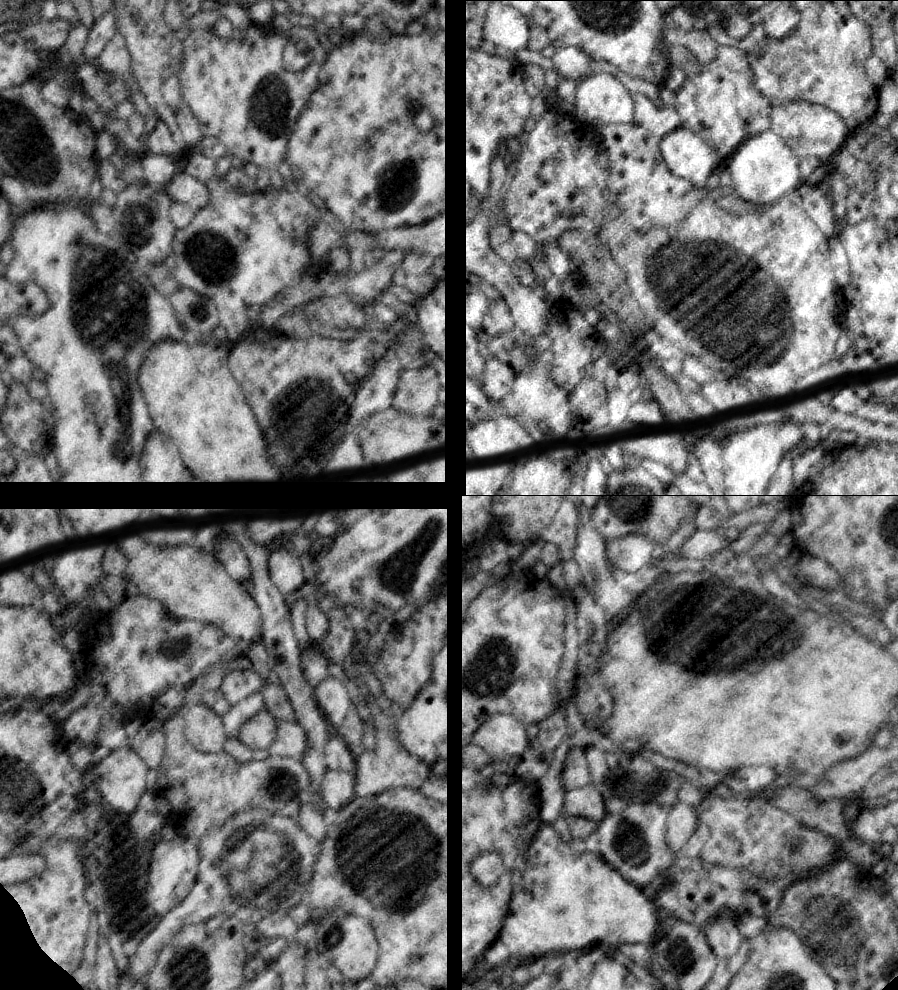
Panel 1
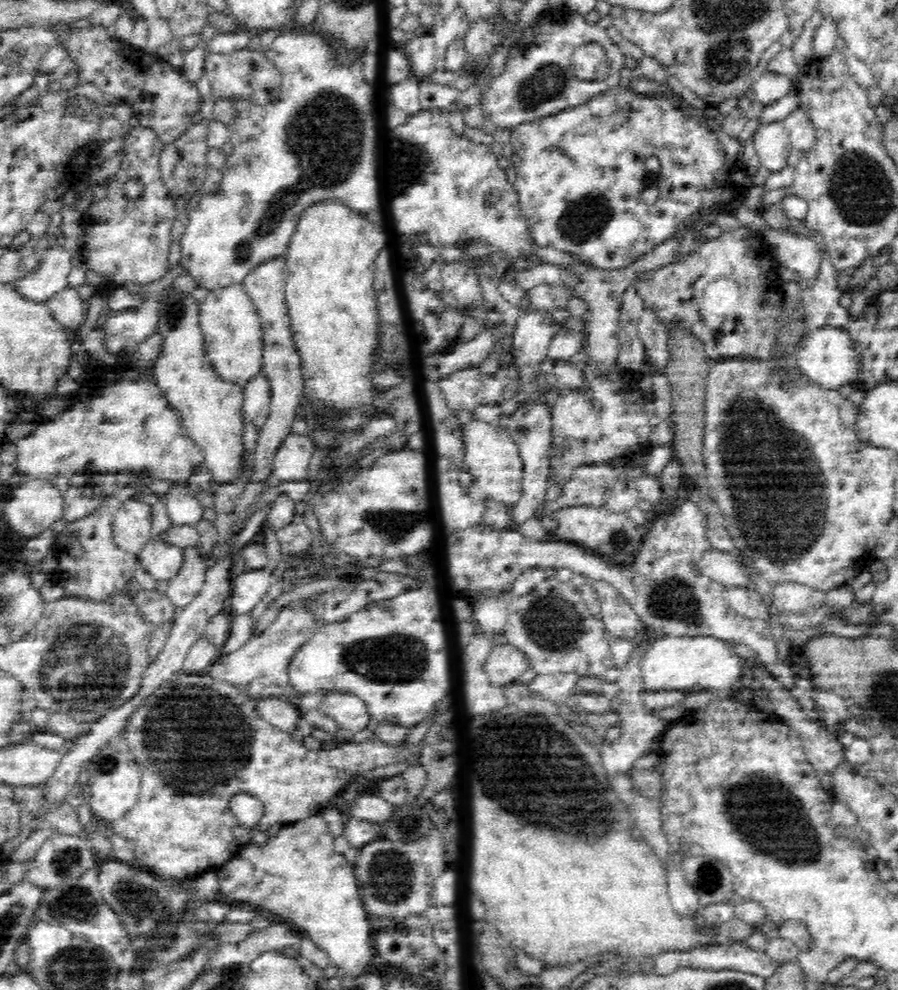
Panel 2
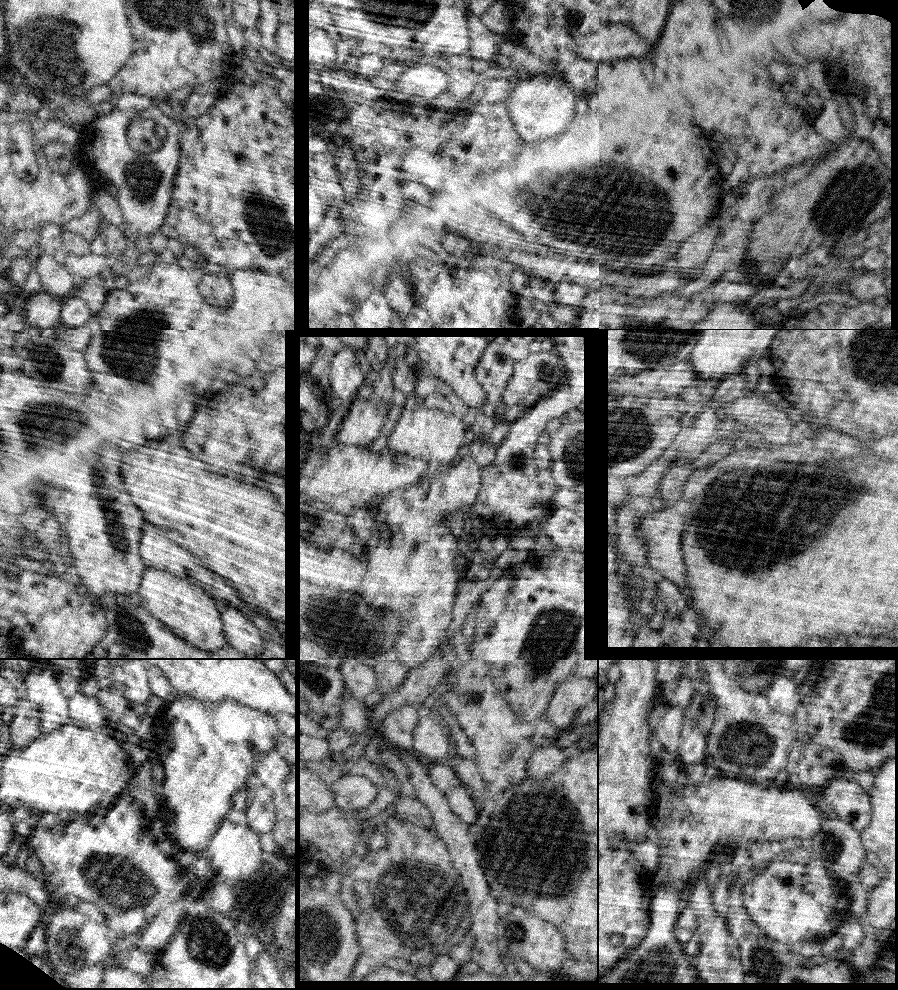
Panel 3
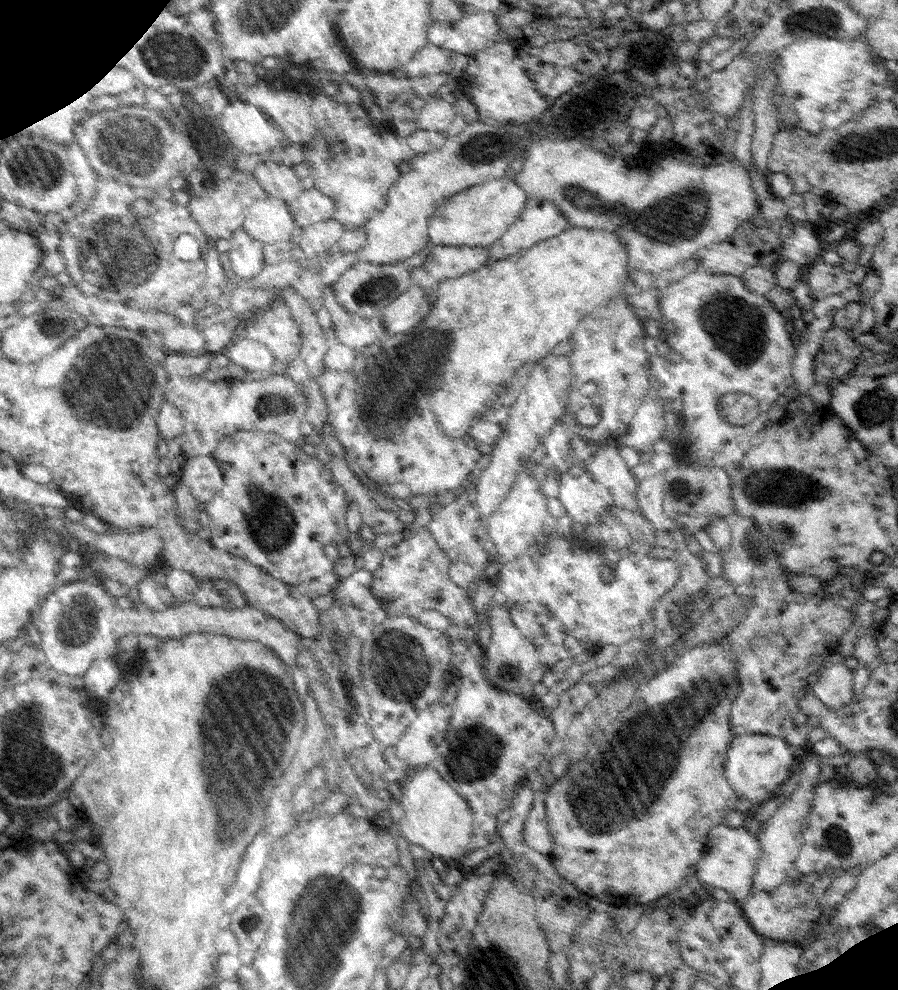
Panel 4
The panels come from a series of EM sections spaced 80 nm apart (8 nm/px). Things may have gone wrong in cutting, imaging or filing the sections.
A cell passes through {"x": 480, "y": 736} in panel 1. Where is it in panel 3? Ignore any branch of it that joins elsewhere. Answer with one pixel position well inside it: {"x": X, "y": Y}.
{"x": 569, "y": 697}

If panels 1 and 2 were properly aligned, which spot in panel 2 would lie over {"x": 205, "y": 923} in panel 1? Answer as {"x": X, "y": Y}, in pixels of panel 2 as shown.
{"x": 6, "y": 676}

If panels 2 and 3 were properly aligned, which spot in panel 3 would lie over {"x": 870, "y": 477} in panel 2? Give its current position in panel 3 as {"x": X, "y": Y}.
{"x": 654, "y": 124}

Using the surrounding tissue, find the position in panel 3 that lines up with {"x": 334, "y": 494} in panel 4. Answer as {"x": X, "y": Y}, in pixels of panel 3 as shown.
{"x": 495, "y": 601}

